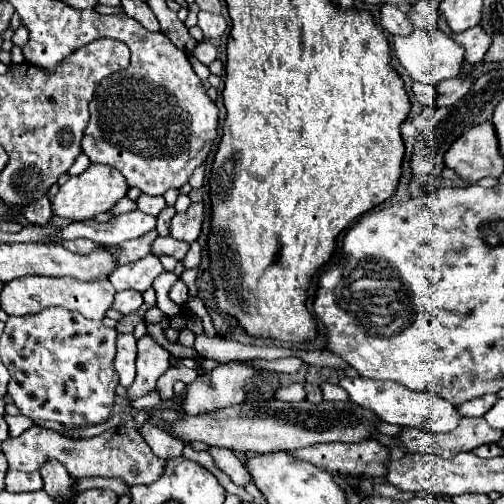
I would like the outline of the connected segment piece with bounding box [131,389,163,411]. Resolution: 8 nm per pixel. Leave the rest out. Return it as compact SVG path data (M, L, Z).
M153 389L151 393L147 393L147 395L139 397L139 399L135 399L131 405L133 405L135 409L143 411L143 409L155 409L155 407L159 407L161 403L163 403L163 397L159 395L159 391L157 391L157 389Z

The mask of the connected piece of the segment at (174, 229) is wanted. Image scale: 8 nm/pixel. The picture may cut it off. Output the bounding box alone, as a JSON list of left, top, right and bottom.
[169,203,205,245]

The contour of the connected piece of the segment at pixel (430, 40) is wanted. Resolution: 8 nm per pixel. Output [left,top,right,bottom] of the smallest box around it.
[393,29,465,85]

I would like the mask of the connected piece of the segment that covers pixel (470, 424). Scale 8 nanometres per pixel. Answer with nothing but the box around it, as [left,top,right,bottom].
[399,417,503,459]

